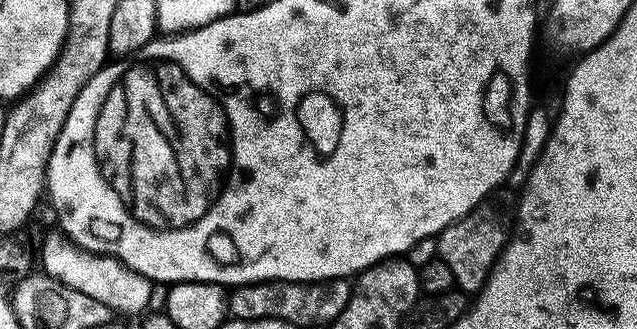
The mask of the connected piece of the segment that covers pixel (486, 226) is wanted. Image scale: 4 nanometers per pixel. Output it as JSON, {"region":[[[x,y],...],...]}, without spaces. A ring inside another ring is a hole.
{"region":[[[489,203],[478,204],[466,216],[456,220],[454,224],[448,224],[436,235],[439,259],[447,262],[454,285],[466,294],[480,292],[481,287],[489,280],[489,275],[493,273],[493,267],[507,243],[505,212],[499,205]]]}

